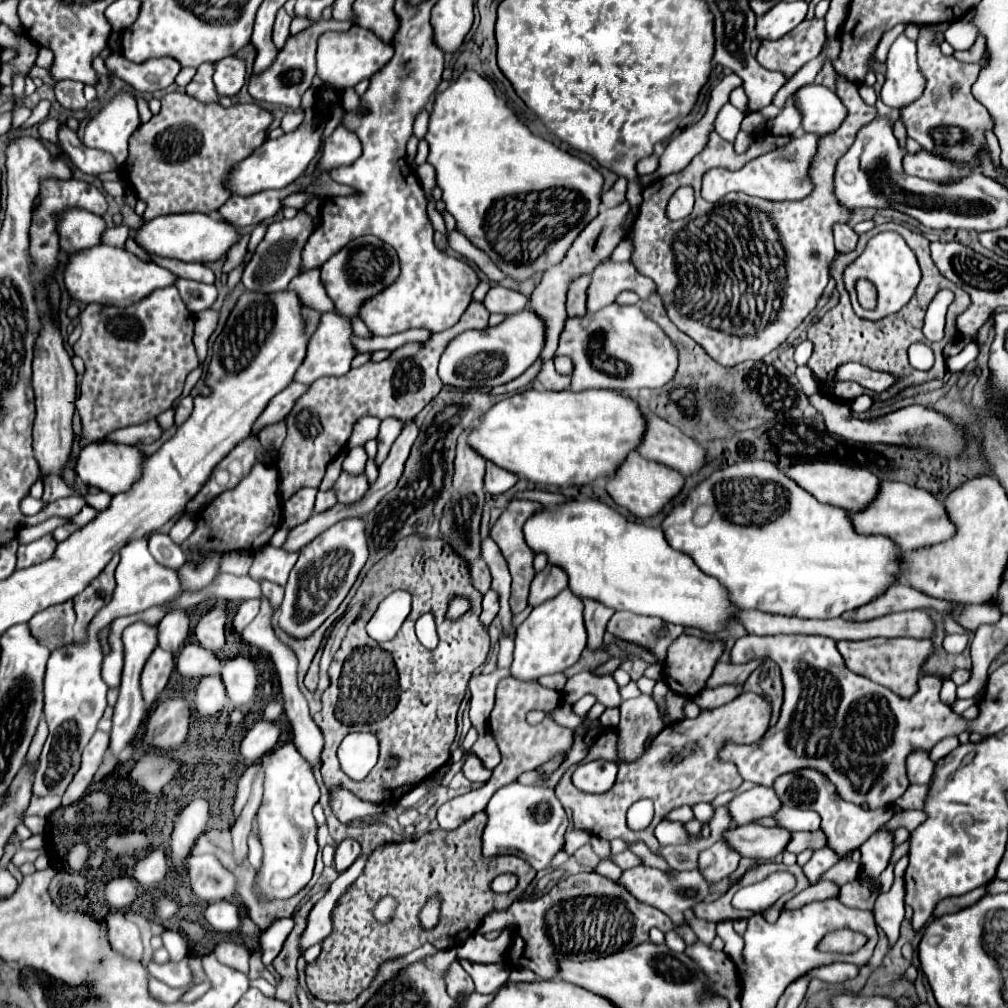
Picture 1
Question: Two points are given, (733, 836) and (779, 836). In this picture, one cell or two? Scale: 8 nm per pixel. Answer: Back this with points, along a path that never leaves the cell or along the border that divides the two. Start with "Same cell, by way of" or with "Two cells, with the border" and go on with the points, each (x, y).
Same cell, by way of (735, 838), (746, 844)

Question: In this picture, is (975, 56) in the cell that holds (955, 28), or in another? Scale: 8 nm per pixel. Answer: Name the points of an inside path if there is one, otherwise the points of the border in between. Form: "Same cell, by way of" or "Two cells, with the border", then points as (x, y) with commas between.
Two cells, with the border (955, 50), (963, 51), (966, 49), (970, 49), (970, 47), (974, 45), (974, 41), (976, 40), (976, 37), (979, 34)

